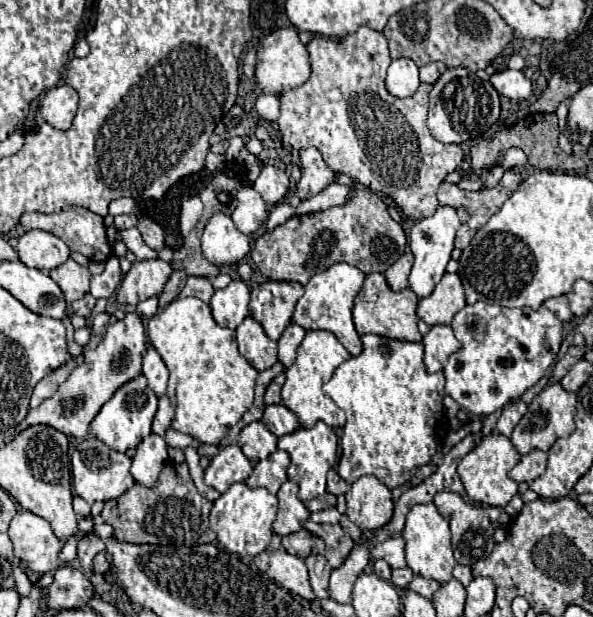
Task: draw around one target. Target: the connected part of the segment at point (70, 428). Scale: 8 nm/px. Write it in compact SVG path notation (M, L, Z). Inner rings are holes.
M129 312L123 320L117 320L107 328L103 342L95 350L85 352L85 362L73 370L73 374L57 388L57 392L43 400L37 408L29 410L25 420L18 425L18 431L33 424L47 424L63 432L65 436L85 438L89 434L89 424L99 414L101 406L127 382L141 374L141 360L145 346L145 328L139 314Z

